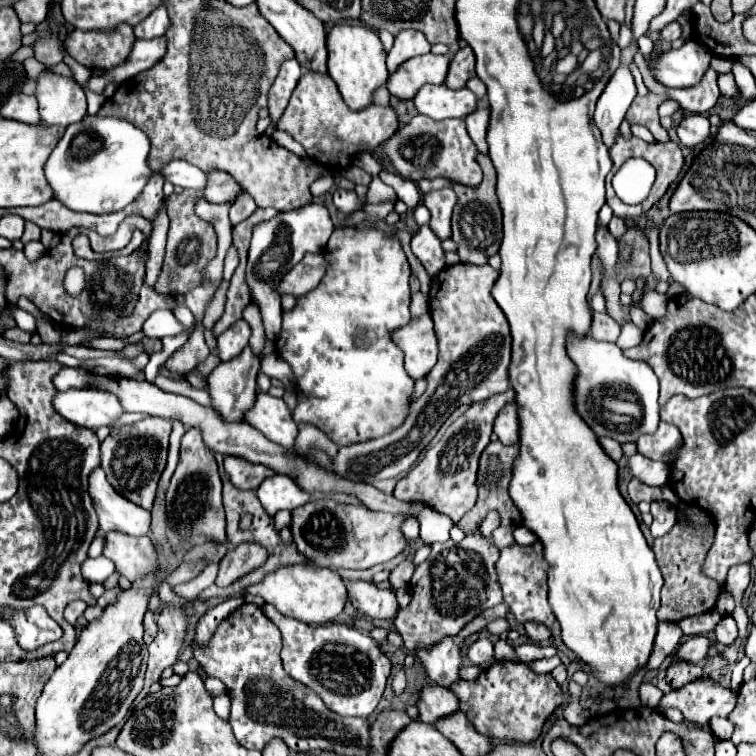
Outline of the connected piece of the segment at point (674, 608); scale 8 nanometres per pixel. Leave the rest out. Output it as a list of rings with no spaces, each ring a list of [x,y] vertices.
[[[684,520],[684,522],[688,524],[688,528],[680,528],[680,524],[676,524],[672,528],[672,532],[654,540],[656,562],[664,576],[662,606],[658,610],[658,620],[680,622],[682,618],[704,614],[714,608],[714,602],[716,602],[716,596],[720,590],[720,584],[716,584],[716,580],[708,578],[702,572],[702,564],[710,550],[712,538],[708,534],[704,534],[702,528],[694,528],[688,520]]]

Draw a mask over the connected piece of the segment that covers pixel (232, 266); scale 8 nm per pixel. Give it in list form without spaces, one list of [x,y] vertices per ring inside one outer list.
[[[230,248],[228,254],[226,254],[226,264],[224,264],[224,280],[226,280],[226,282],[230,280],[230,276],[232,276],[232,272],[236,270],[236,266],[238,266],[236,248]]]

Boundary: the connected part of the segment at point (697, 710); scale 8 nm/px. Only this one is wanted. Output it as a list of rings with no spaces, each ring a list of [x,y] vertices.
[[[700,678],[692,684],[686,684],[678,690],[670,690],[660,704],[674,704],[678,696],[678,708],[684,712],[684,718],[696,726],[708,726],[710,718],[720,716],[728,718],[736,706],[736,696],[732,690],[722,688],[712,678]]]

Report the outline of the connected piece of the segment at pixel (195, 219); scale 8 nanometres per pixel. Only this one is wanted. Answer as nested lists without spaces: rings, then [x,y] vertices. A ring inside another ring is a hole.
[[[184,190],[180,194],[172,194],[166,198],[166,212],[170,218],[170,230],[168,230],[168,244],[166,244],[166,254],[164,254],[164,264],[162,264],[162,272],[158,278],[158,284],[154,286],[156,292],[168,292],[168,272],[176,270],[178,274],[178,286],[182,286],[184,290],[188,288],[196,288],[200,284],[200,272],[202,268],[208,264],[208,260],[212,260],[216,256],[216,230],[214,226],[210,226],[206,220],[202,220],[194,208],[196,208],[196,200],[198,200],[198,192],[196,190]]]

